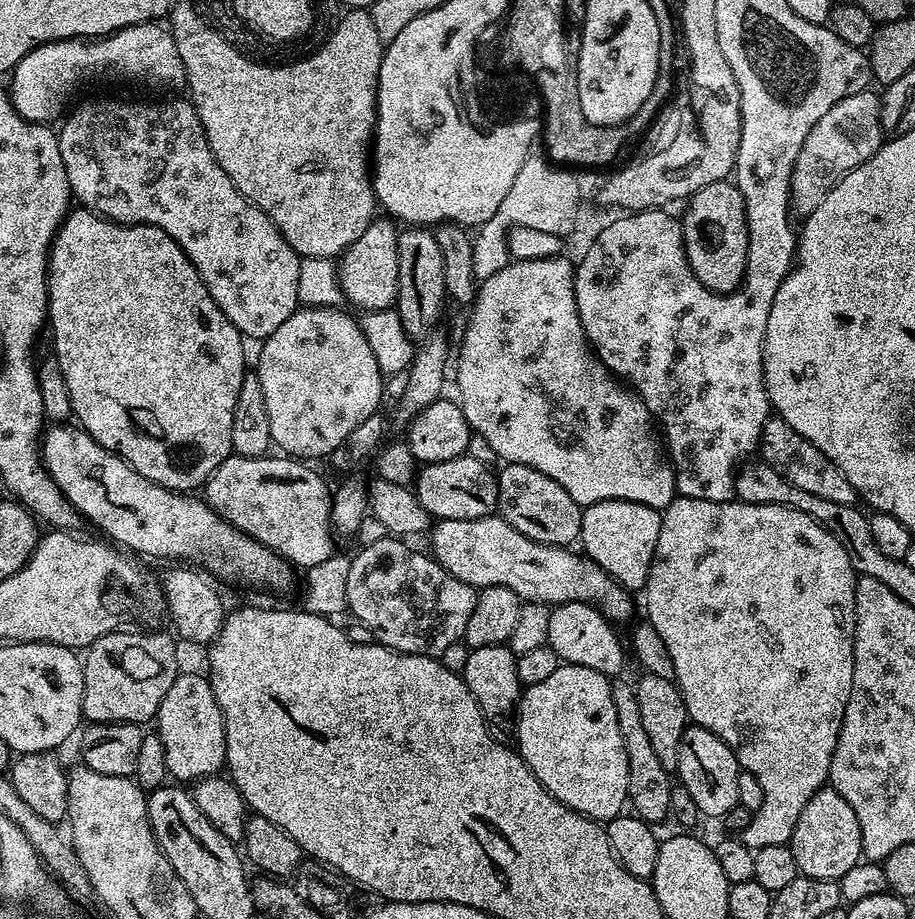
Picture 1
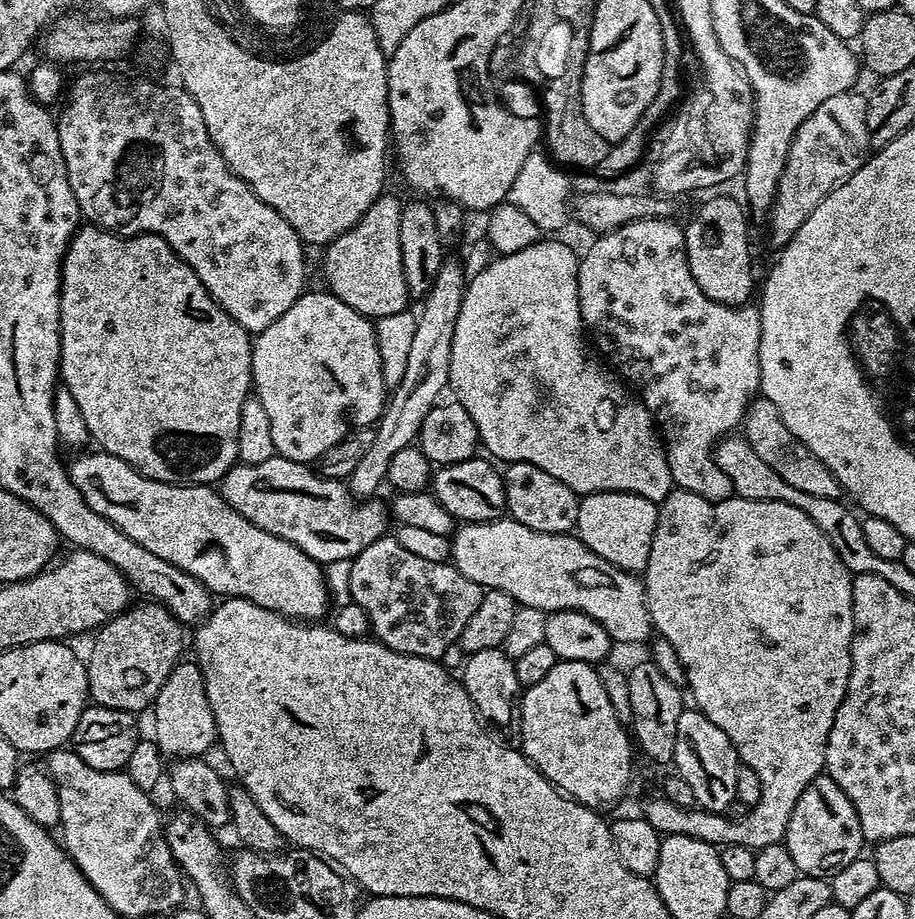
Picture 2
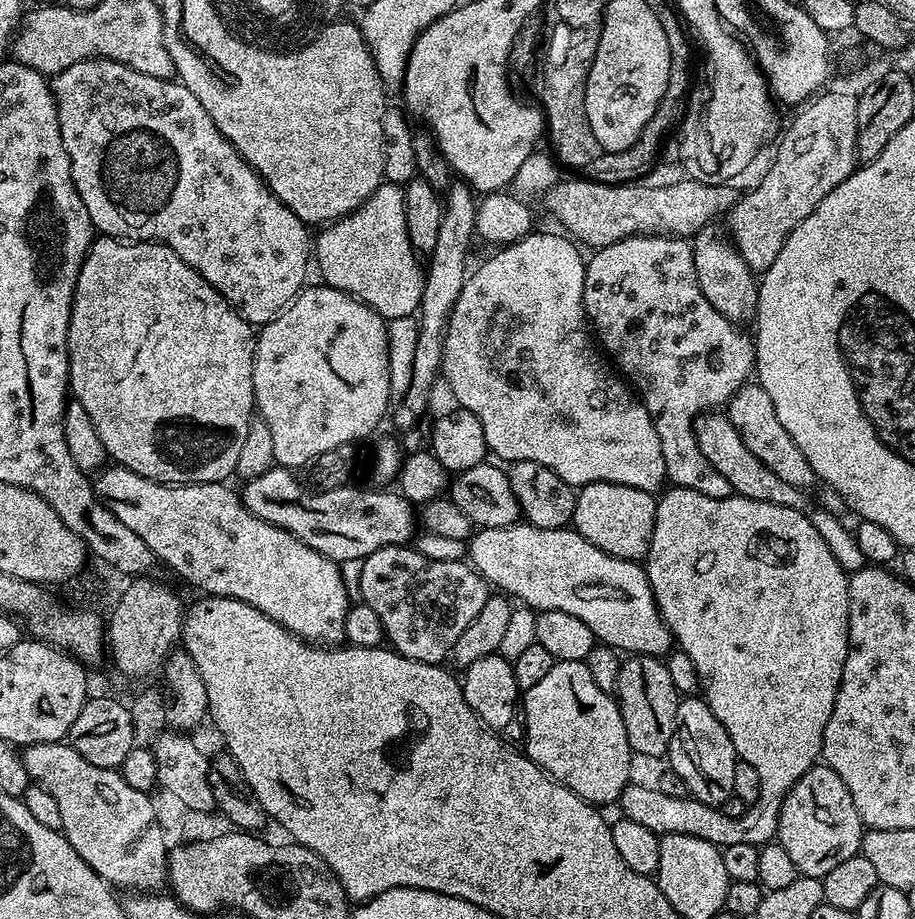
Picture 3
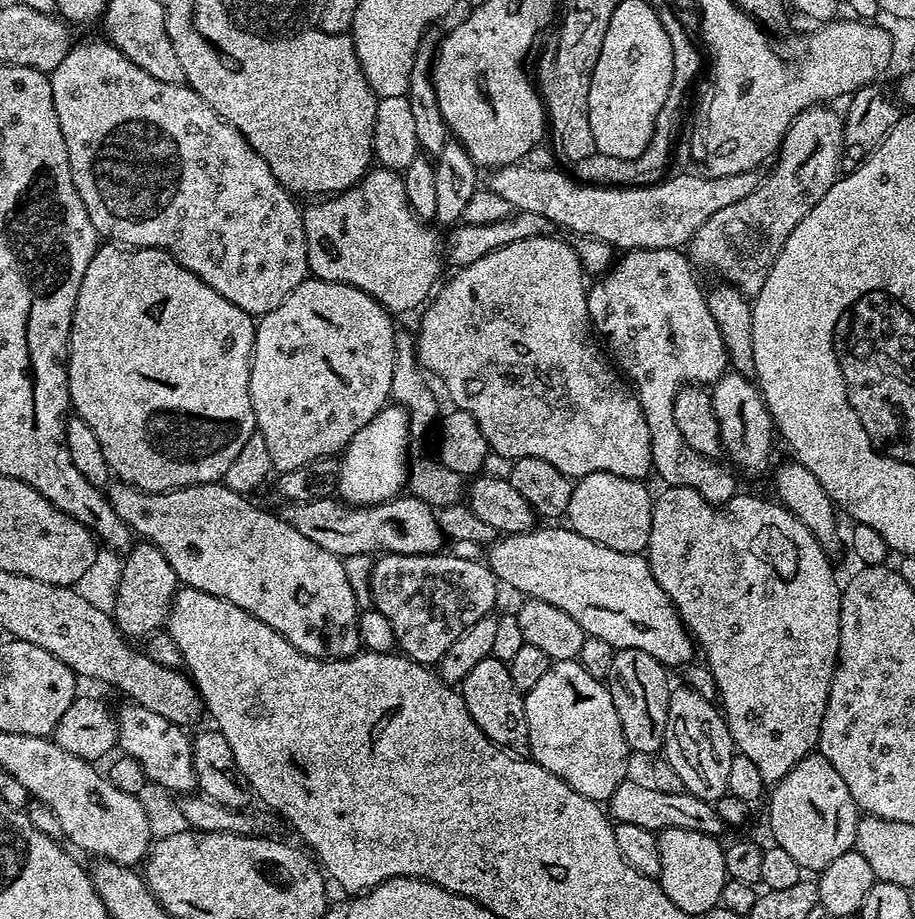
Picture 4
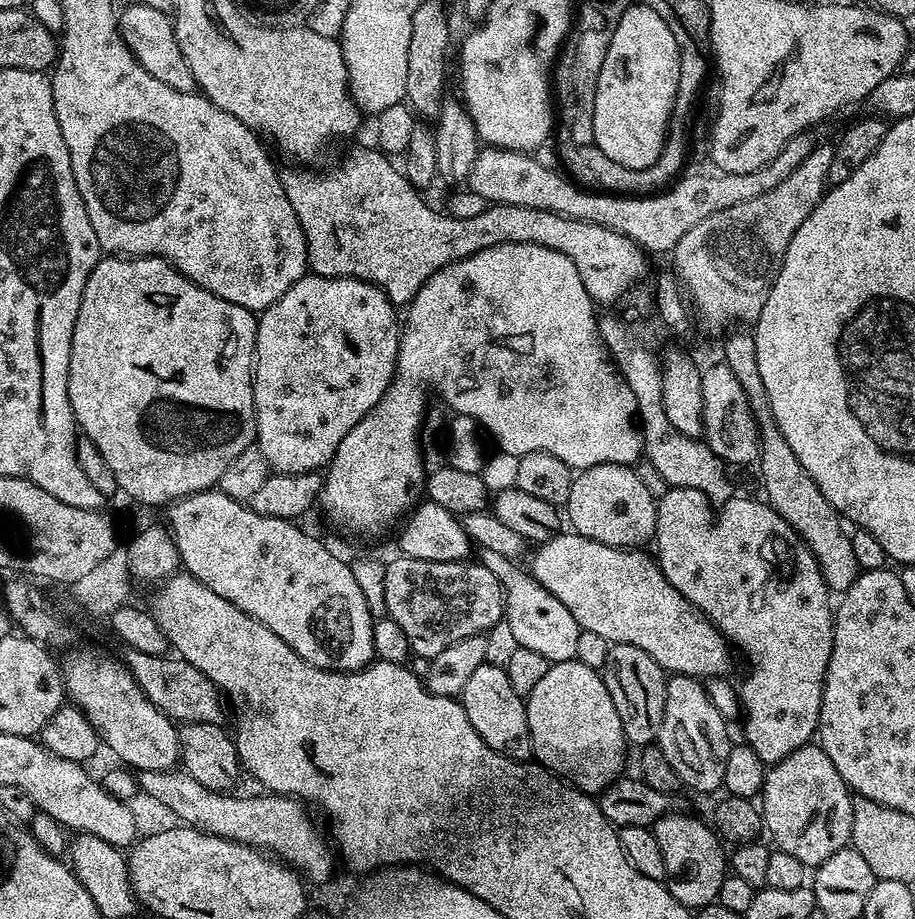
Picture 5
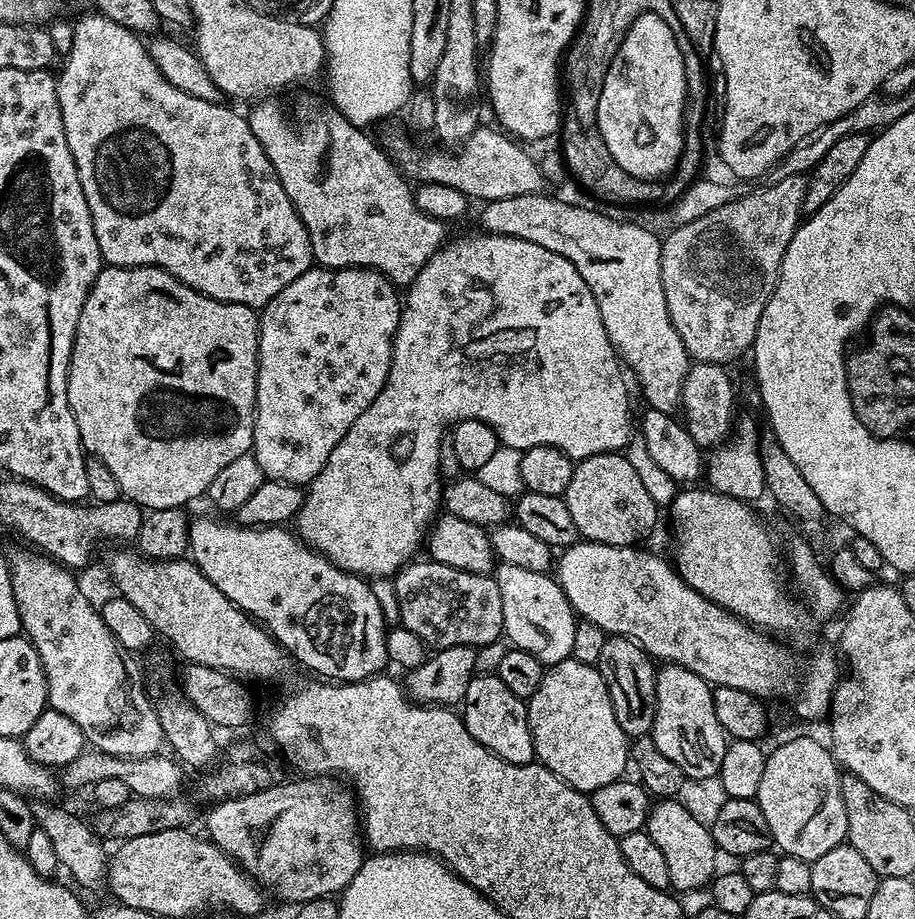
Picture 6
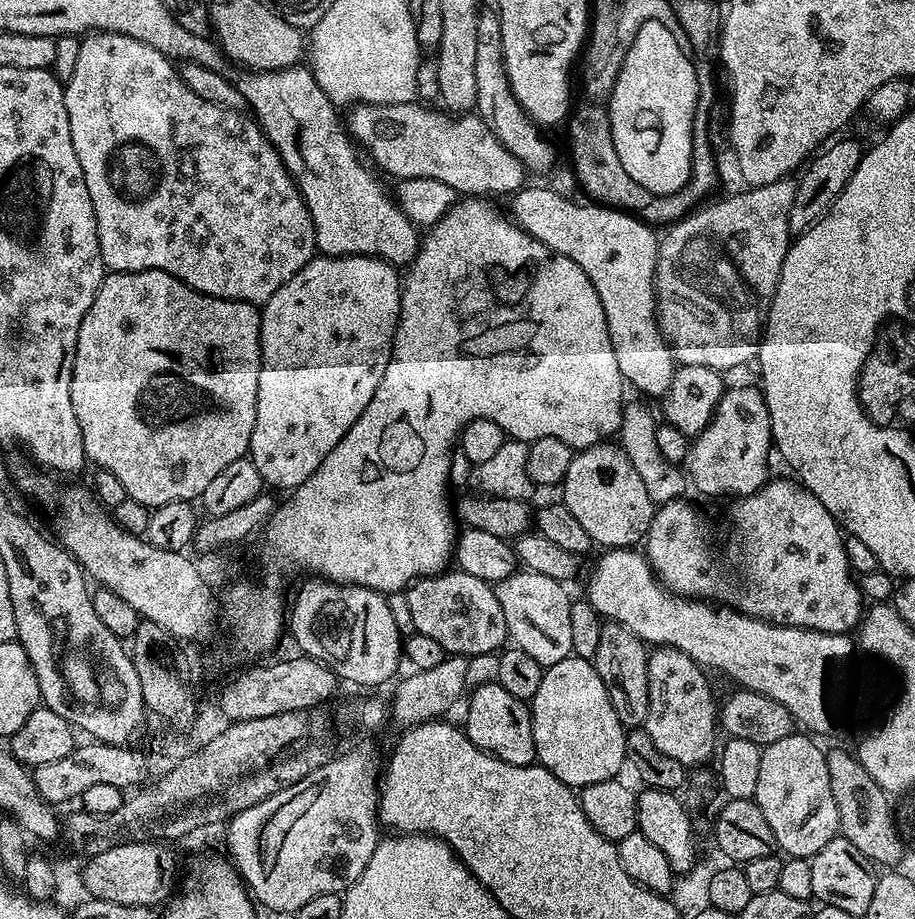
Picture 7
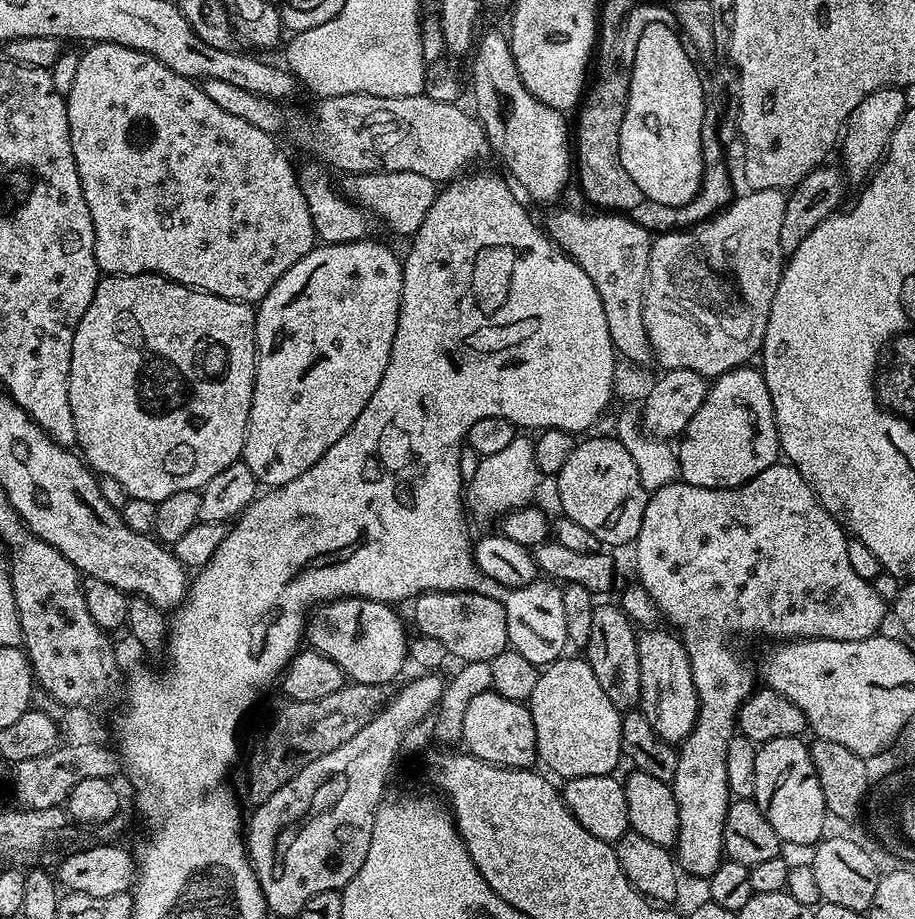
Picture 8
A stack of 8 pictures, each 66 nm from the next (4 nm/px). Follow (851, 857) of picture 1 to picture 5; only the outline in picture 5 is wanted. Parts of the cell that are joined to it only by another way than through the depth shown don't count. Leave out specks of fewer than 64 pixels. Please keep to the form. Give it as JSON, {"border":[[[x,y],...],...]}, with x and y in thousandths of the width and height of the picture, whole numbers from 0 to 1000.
{"border":[[[891,808],[878,810],[869,814],[859,825],[843,832],[835,841],[835,860],[833,863],[833,897],[844,909],[843,917],[859,929],[868,929],[872,938],[881,942],[891,942],[903,938],[907,929],[928,922],[931,913],[931,867],[932,863],[920,851],[920,842],[911,838],[911,829]]]}

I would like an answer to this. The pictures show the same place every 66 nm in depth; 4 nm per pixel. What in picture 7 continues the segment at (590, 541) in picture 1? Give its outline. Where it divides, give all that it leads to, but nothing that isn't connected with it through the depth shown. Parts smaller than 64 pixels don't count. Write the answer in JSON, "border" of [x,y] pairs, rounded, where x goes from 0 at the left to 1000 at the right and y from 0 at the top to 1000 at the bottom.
{"border":[[[657,481],[633,489],[625,497],[623,511],[619,511],[614,534],[614,547],[645,581],[648,593],[660,598],[691,596],[707,583],[715,547],[677,482]]]}

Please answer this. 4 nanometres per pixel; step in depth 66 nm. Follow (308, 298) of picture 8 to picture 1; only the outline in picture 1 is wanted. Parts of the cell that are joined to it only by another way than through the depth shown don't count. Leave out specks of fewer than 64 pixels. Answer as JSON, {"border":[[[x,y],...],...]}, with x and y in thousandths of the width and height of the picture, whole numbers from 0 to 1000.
{"border":[[[372,333],[325,334],[323,339],[317,342],[317,346],[313,346],[313,350],[308,350],[308,355],[304,355],[304,359],[299,359],[299,363],[292,366],[283,375],[284,393],[280,396],[278,408],[282,416],[286,416],[286,433],[291,433],[297,482],[316,497],[362,497],[363,491],[374,485],[374,481],[391,468],[393,460],[416,447],[415,434],[420,431],[422,413],[415,407],[413,390],[409,390],[409,381],[404,381],[404,372],[393,356],[392,347],[374,336]]]}

